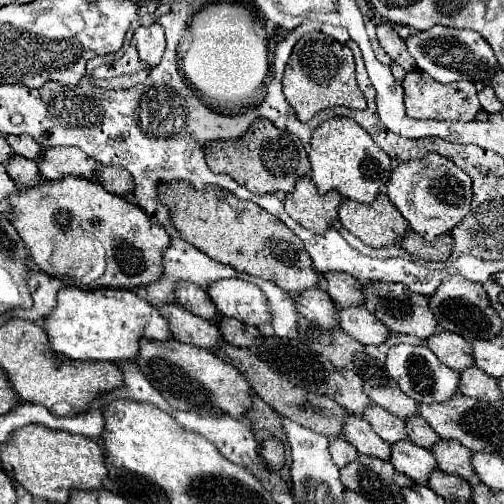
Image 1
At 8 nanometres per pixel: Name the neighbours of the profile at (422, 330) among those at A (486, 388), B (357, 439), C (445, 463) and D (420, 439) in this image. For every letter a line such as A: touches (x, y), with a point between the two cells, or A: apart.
A: apart
B: apart
C: apart
D: apart

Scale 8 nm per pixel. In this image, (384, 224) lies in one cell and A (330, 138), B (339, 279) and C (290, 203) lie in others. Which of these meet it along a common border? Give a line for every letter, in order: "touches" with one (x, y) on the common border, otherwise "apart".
A: touches (363, 203)
B: apart
C: touches (337, 209)

